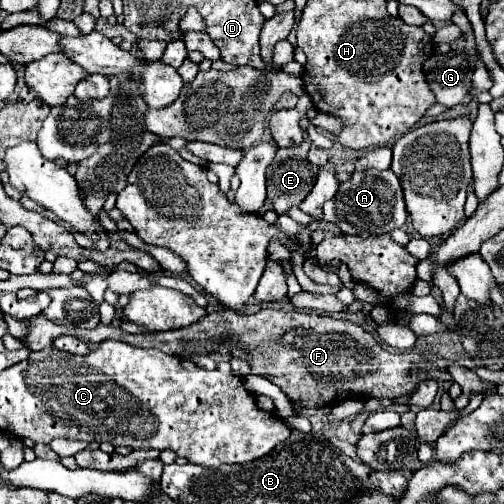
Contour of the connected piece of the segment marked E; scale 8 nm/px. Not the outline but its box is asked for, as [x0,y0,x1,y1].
[266,143,318,215]

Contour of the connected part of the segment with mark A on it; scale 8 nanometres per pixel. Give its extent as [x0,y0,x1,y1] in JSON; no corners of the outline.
[320,169,408,237]

